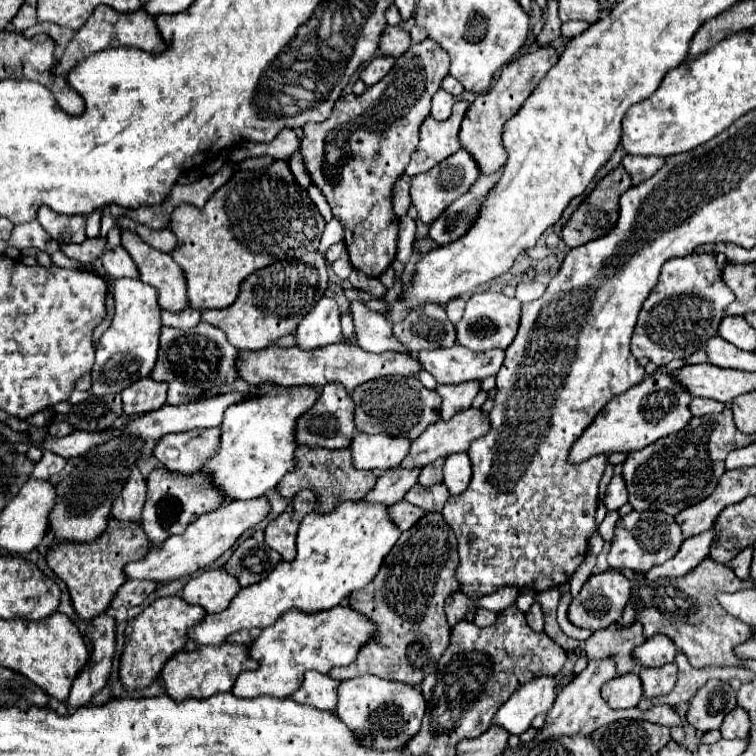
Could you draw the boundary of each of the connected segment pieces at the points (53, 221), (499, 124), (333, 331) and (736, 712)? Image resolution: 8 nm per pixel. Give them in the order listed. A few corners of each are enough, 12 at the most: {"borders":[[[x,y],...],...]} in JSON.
{"borders":[[[39,207],[43,229],[59,243],[85,241],[85,215]],[[555,47],[513,59],[469,105],[459,141],[483,175],[507,161],[503,125],[557,63]],[[323,297],[301,319],[295,345],[305,351],[339,343],[339,307]],[[735,707],[721,725],[723,739],[747,739],[749,719]]]}

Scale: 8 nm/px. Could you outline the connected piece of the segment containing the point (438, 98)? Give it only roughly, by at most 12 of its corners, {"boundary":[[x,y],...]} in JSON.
{"boundary":[[445,89],[433,97],[431,117],[443,121],[451,115],[455,97]]}

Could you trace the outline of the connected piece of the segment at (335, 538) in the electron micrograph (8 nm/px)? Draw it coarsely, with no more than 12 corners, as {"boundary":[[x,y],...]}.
{"boundary":[[385,505],[309,513],[297,557],[187,635],[195,647],[339,605],[401,531]]}

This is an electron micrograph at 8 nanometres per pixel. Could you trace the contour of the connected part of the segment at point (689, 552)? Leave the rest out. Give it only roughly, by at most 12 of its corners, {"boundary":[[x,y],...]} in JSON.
{"boundary":[[715,531],[685,539],[675,557],[647,571],[647,581],[687,575],[709,555]]}

